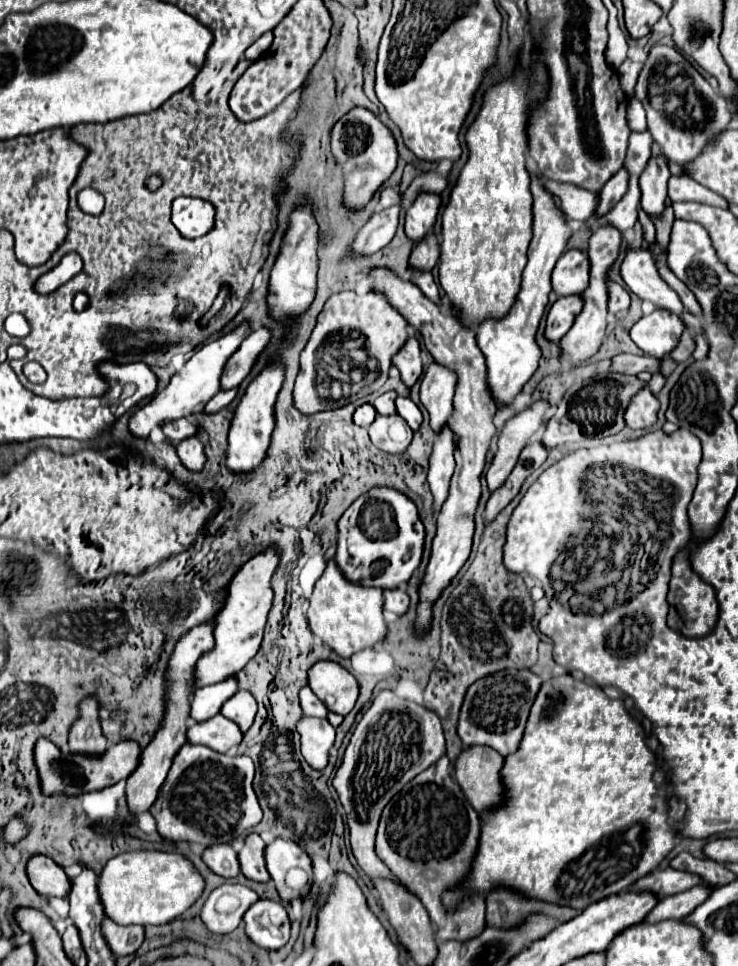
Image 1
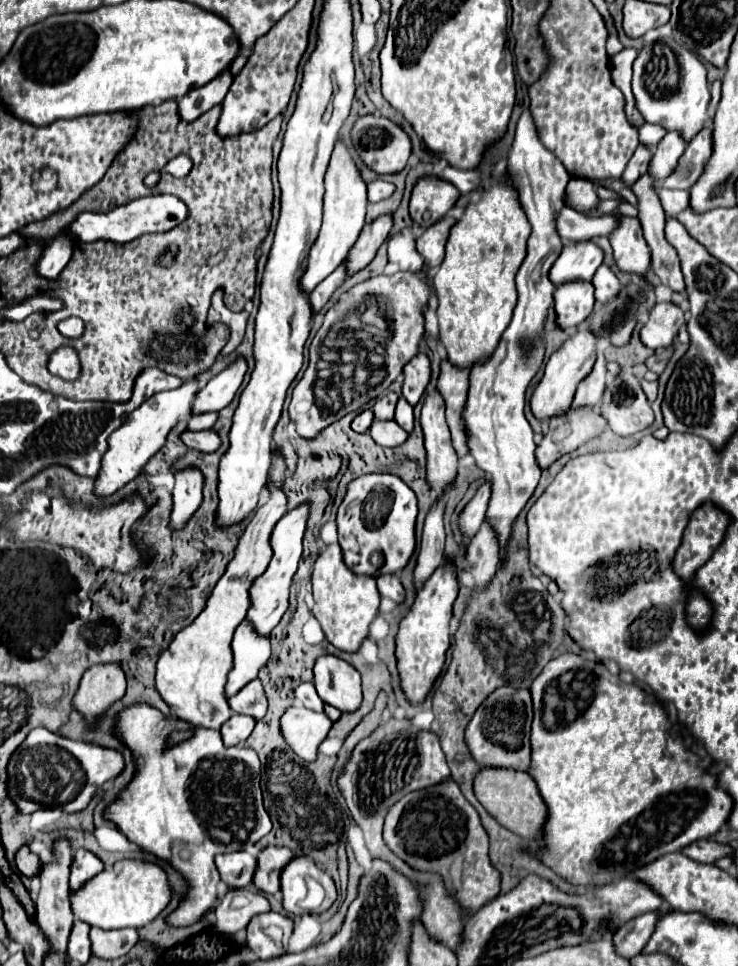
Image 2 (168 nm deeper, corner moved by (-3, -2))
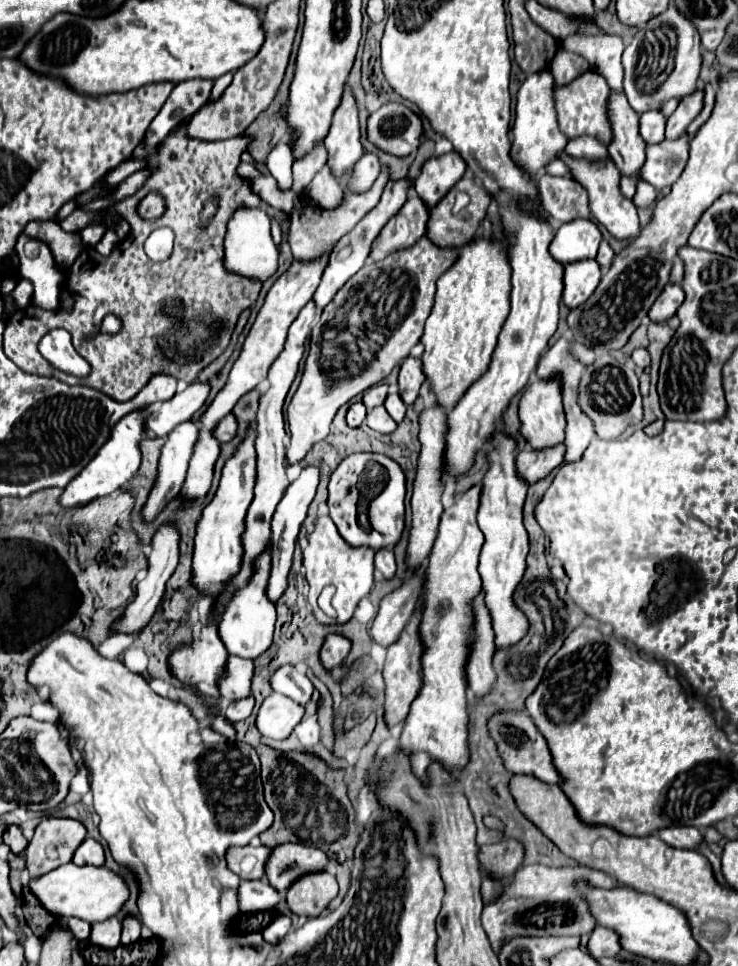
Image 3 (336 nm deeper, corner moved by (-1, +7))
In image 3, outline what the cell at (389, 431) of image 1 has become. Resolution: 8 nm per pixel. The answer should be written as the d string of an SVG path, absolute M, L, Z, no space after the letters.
M383 406L373 408L367 414L367 424L369 424L369 428L373 428L373 430L377 430L381 434L391 434L397 428L397 422L391 420L391 416L387 416L387 410Z

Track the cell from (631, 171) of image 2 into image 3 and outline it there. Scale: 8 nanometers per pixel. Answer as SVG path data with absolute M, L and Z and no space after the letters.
M649 110L641 114L639 120L639 134L645 140L645 144L655 144L663 140L665 132L665 118L659 110Z

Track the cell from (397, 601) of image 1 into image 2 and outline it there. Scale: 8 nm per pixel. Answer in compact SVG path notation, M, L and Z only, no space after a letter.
M385 575L385 577L377 577L377 589L381 595L393 599L395 603L401 603L403 597L405 597L405 591L403 591L403 585L399 581L397 575Z

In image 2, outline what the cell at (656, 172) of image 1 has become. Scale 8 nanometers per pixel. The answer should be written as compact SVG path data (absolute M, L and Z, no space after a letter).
M667 133L659 141L657 151L649 165L649 173L655 177L657 187L661 187L661 181L673 173L673 167L677 165L683 151L685 151L685 139L681 137L681 133Z

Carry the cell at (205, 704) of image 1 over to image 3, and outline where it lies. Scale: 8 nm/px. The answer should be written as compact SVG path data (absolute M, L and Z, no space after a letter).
M265 552L255 562L255 576L251 578L251 582L245 588L241 588L239 592L235 592L231 604L227 604L225 612L221 614L219 636L221 636L227 652L233 656L257 660L263 652L267 652L271 648L273 626L275 626L275 606L265 596L267 568L269 568L269 560L267 560L267 552Z

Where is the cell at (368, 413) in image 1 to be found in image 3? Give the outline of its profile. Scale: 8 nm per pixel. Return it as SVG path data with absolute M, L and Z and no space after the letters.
M355 402L355 404L351 404L351 408L349 408L349 412L347 412L347 424L351 426L351 428L355 428L355 426L361 426L363 424L363 420L365 420L365 406L361 404L361 402Z

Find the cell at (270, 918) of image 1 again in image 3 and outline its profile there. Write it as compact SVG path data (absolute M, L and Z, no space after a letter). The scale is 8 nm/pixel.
M277 916L265 930L263 930L263 938L269 944L277 944L287 932L291 930L291 918L289 916Z

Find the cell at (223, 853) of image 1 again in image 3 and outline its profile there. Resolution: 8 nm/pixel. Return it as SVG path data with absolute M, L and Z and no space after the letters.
M235 846L229 848L225 858L227 858L227 868L235 872L241 880L259 880L263 878L263 866L267 862L271 848L267 846Z

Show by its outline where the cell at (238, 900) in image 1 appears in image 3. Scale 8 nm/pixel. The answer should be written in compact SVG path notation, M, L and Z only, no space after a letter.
M265 878L261 880L251 880L251 882L241 882L237 890L237 902L239 902L239 912L263 912L271 910L279 902L279 894L275 888L267 884Z

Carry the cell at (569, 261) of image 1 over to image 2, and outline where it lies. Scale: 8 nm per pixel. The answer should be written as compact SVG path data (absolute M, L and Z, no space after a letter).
M591 241L567 243L549 271L549 279L555 285L583 279L591 281L597 267L603 263L603 249Z

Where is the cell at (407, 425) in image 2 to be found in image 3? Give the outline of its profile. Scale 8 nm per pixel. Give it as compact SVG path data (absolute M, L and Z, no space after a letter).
M391 388L391 392L389 392L389 396L387 396L387 400L385 400L385 404L383 404L385 408L387 408L387 412L391 414L391 418L395 420L395 422L401 422L403 418L405 418L405 404L403 404L403 400L401 400L401 396L399 396L399 392L397 390L393 390Z

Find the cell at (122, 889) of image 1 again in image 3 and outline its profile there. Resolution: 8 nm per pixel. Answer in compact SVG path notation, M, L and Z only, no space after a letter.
M69 862L37 880L29 880L29 888L49 912L59 914L65 920L69 916L77 916L89 924L113 918L129 900L125 878L107 866L77 866Z

